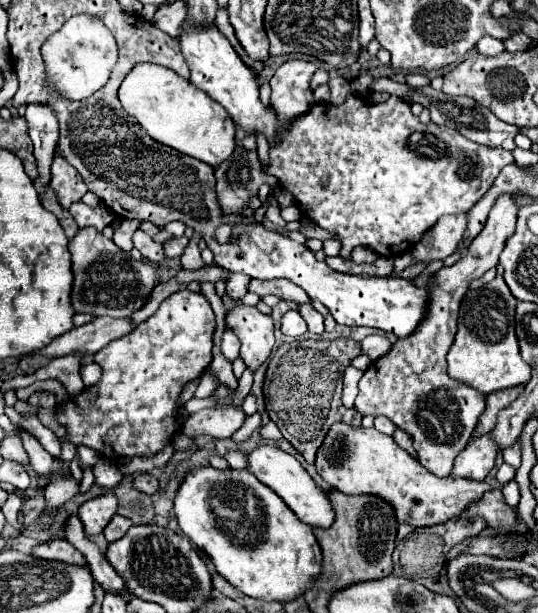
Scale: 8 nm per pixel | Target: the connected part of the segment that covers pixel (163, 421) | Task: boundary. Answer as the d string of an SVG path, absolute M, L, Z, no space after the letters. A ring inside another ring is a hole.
M189 289L169 295L159 305L159 309L149 319L139 323L127 337L115 339L99 353L95 353L93 359L103 367L103 377L99 379L97 385L83 389L77 397L63 403L57 413L57 421L65 425L69 431L67 439L77 447L87 445L111 461L123 455L149 457L161 451L171 439L171 433L177 429L175 403L183 385L199 377L213 359L211 357L213 331L215 331L215 313L203 295L193 293Z

